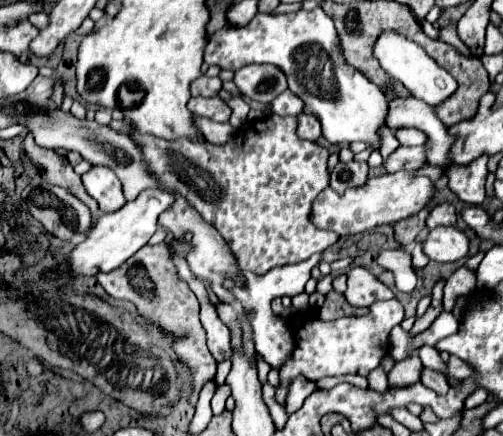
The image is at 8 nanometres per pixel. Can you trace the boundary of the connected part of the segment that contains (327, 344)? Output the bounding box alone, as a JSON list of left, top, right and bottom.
[276,299,404,407]

